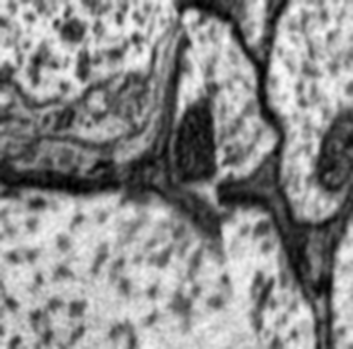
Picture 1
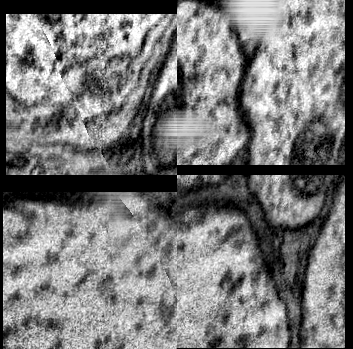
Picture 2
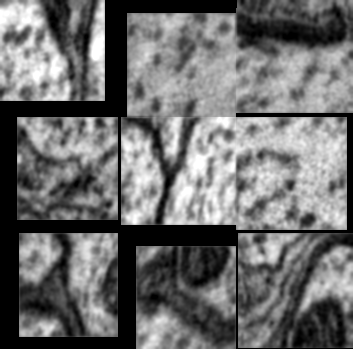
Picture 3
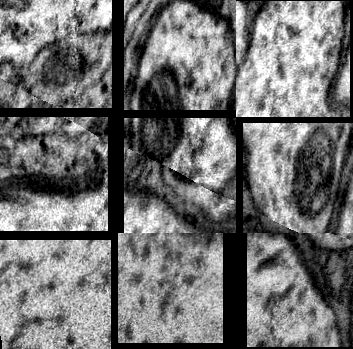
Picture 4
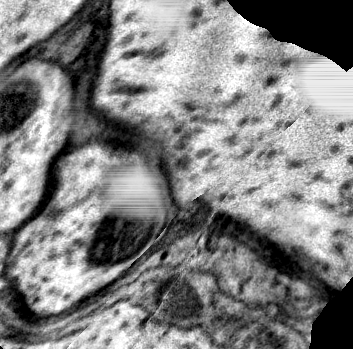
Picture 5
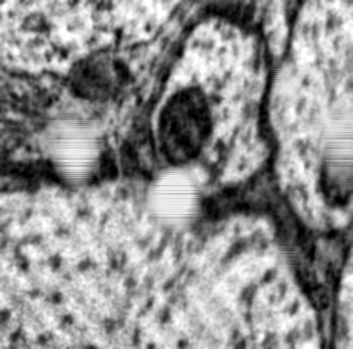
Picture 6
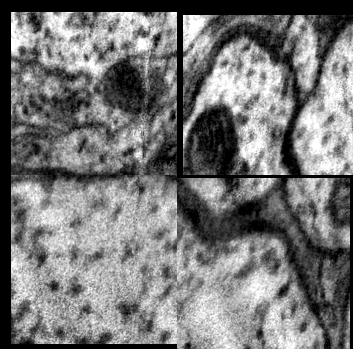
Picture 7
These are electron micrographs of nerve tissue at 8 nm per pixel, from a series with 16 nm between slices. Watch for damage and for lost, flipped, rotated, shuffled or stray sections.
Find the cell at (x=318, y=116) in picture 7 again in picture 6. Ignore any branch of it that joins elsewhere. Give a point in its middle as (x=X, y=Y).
(x=315, y=105)

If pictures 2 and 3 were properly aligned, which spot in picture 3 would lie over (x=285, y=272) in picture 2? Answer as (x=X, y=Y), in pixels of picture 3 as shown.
(x=69, y=24)

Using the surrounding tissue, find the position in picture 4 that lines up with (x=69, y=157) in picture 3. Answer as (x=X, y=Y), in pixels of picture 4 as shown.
(x=2, y=62)

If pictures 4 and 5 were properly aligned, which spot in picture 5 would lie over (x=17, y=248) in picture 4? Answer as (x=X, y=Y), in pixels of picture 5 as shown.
(x=325, y=223)

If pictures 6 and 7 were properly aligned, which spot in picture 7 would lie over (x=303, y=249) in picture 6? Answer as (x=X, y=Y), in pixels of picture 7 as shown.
(x=312, y=266)

